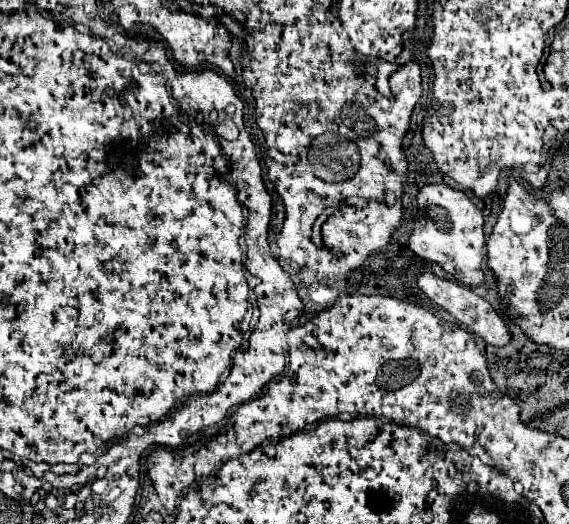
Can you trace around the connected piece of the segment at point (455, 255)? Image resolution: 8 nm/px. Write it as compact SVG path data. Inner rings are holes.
M428 184L416 196L416 220L408 238L410 250L428 262L436 262L446 274L466 286L480 286L484 282L486 240L482 232L482 212L472 200L446 184Z

